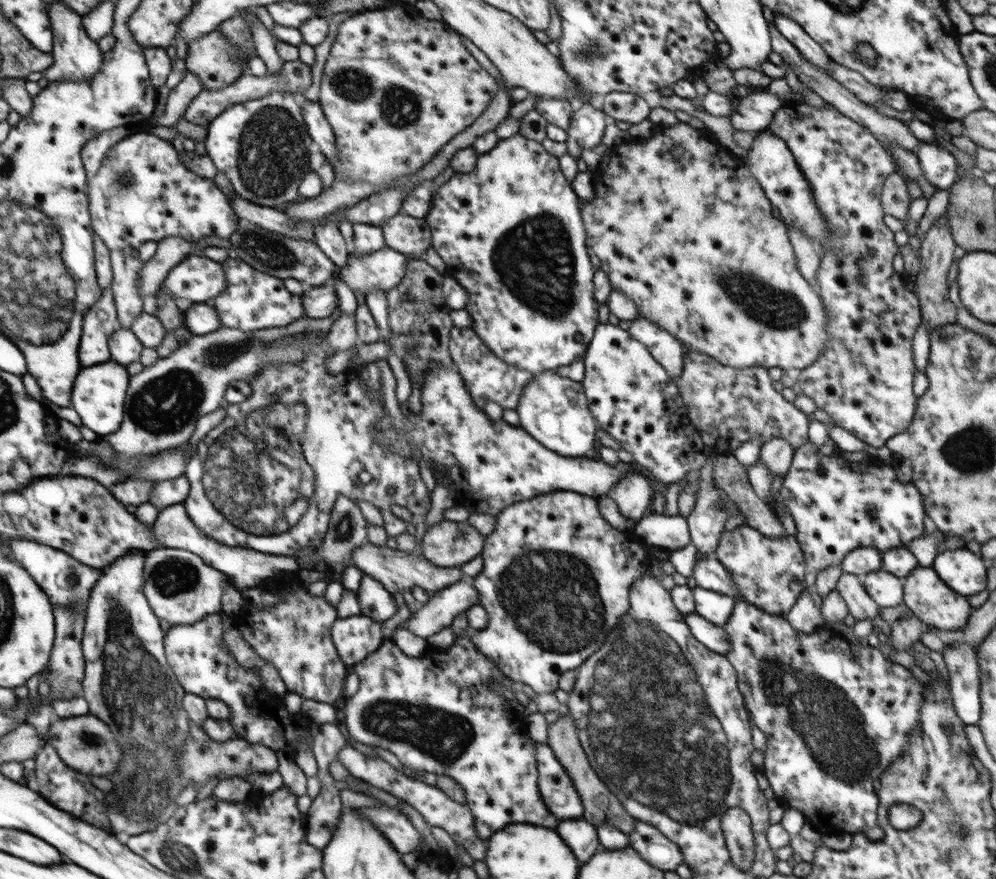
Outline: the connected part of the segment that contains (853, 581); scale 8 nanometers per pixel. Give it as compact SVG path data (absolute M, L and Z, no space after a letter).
M842 573L836 585L836 591L847 605L848 612L856 620L878 618L881 607L867 593L862 579L855 574Z

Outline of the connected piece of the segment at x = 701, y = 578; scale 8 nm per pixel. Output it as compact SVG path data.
M713 556L696 559L691 574L697 586L712 592L719 592L737 599L737 588L729 577L728 571L723 564Z

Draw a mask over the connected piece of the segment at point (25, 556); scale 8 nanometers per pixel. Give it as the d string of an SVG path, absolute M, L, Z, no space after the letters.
M10 540L12 560L18 561L40 585L40 588L52 598L52 605L74 605L74 603L87 603L91 590L103 574L103 569L78 562L72 556L56 550L54 547L30 542L29 540Z

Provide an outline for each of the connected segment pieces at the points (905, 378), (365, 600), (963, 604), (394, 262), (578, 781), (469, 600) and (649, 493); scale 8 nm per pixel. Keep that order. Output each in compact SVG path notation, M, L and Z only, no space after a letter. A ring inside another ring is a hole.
M805 102L792 103L791 105L780 107L774 113L773 117L771 124L767 127L767 131L784 140L787 147L792 151L804 178L810 183L814 202L829 228L829 235L825 240L825 251L823 255L820 256L821 261L815 282L823 307L826 311L826 318L828 318L828 340L824 342L824 350L820 352L818 360L807 368L804 368L797 377L797 381L802 387L803 394L810 397L816 403L818 409L824 410L824 412L830 414L833 420L832 427L843 428L852 435L855 434L856 438L859 438L862 442L874 448L884 447L888 439L897 434L902 434L908 428L908 425L912 422L913 416L915 415L917 398L913 392L913 380L918 370L913 360L912 343L917 329L922 322L919 298L913 291L905 287L903 275L894 271L892 261L900 248L894 241L894 232L886 227L884 223L885 212L881 205L881 194L886 177L890 176L892 173L898 172L897 165L889 154L888 149L886 149L886 146L870 131L866 130L864 126L860 126L858 122L848 118L845 114L838 112L838 110L834 108L834 105L828 104L827 102L826 106L822 107L822 109L817 109Z
M367 574L363 575L356 600L360 604L362 615L381 623L388 618L392 618L398 611L393 594L388 592L381 582L374 580Z
M917 566L903 583L903 604L914 613L925 625L937 630L959 630L964 628L970 615L972 606L968 598L953 591L932 567Z
M385 247L370 254L349 253L345 267L339 269L339 278L353 292L366 295L369 290L389 291L400 284L408 257Z
M569 714L567 717L560 716L554 723L544 725L547 735L545 743L554 751L558 762L566 769L568 776L572 779L573 785L580 795L583 803L583 818L588 823L593 824L594 827L598 827L598 824L602 823L612 824L626 836L629 836L630 832L634 830L636 820L624 808L624 805L618 801L618 797L596 775L596 771L592 769L587 759L587 754L579 741L581 736L578 734L571 715Z
M463 577L460 582L431 594L426 606L421 606L418 611L412 613L405 621L405 626L417 636L427 639L443 628L451 626L454 617L462 611L465 612L478 604L479 592L474 588L470 578Z
M632 472L624 476L614 488L614 501L618 505L618 510L622 516L634 520L638 523L639 520L645 516L645 512L649 507L652 507L651 501L657 493L657 489L654 483L641 473Z

